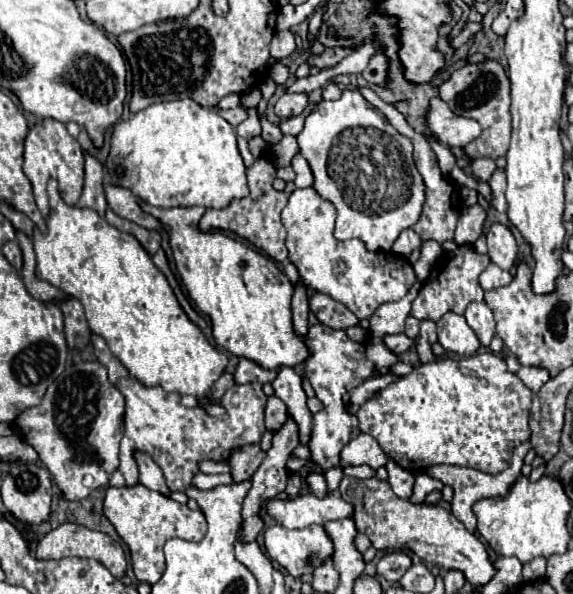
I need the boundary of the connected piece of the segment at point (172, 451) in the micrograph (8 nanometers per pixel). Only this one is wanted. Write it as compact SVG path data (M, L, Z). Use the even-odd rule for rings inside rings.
M92 336L92 344L94 344L94 352L98 356L98 362L104 364L108 368L108 378L110 382L124 394L126 398L126 414L124 414L124 438L120 444L120 466L118 470L124 474L126 484L128 486L136 486L138 482L138 464L134 460L134 452L144 452L150 454L152 460L162 468L166 484L172 492L186 492L186 488L194 486L192 478L200 472L198 464L202 460L214 460L214 462L222 462L226 458L230 458L232 450L242 448L246 444L258 444L262 434L266 432L264 426L264 408L266 408L266 400L262 402L262 396L266 398L266 394L262 392L262 384L258 382L250 382L250 384L234 384L230 386L224 396L220 398L220 406L224 406L226 414L222 416L210 416L206 410L202 408L186 408L180 404L180 394L176 392L164 392L160 386L144 386L140 384L134 376L130 376L130 372L124 368L124 364L110 352L110 348L106 346L104 338L100 336Z

